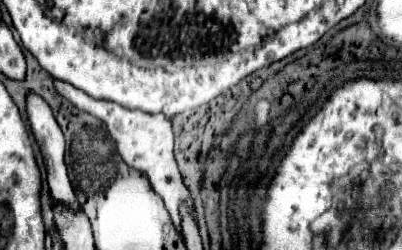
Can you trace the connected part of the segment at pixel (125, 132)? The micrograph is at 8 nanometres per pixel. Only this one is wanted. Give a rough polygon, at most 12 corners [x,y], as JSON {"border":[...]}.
{"border":[[66,82],[56,90],[108,126],[128,166],[148,174],[180,232],[190,192],[162,114],[90,98]]}

